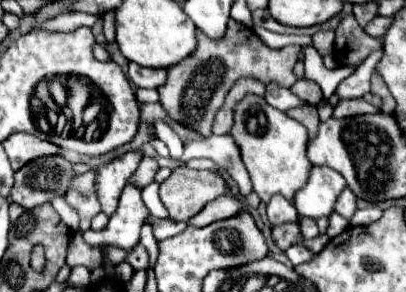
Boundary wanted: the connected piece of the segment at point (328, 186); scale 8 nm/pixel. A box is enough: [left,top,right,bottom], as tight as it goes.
[293,166,347,218]

